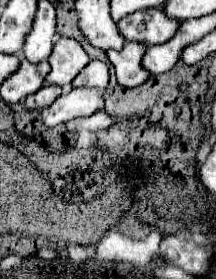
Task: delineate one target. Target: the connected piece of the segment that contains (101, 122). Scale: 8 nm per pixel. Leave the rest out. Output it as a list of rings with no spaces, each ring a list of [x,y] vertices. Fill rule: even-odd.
[[[102,109],[102,111],[94,113],[94,115],[90,115],[90,117],[72,119],[70,123],[66,123],[66,127],[68,127],[68,131],[76,131],[76,129],[80,129],[80,127],[86,127],[86,129],[90,129],[90,131],[100,131],[100,129],[109,129],[115,122],[116,119],[113,121],[113,117],[108,117],[108,115],[104,113],[104,109]]]

